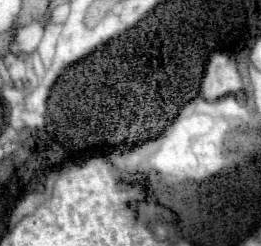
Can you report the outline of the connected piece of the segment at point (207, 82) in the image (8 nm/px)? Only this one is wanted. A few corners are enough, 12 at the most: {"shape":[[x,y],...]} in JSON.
{"shape":[[210,55],[202,97],[216,101],[242,91],[236,61]]}

